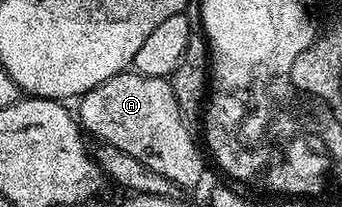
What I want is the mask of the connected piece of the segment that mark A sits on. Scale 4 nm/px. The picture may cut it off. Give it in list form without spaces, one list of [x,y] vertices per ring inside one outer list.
[[[125,70],[119,72],[114,78],[94,86],[94,90],[79,97],[79,104],[78,120],[89,137],[96,136],[92,138],[110,146],[118,146],[118,150],[126,150],[126,154],[138,158],[142,166],[150,166],[150,170],[170,178],[170,182],[174,182],[181,189],[192,188],[203,178],[205,157],[202,155],[201,145],[197,141],[197,145],[192,141],[193,129],[188,128],[186,122],[183,121],[175,101],[174,90],[171,89],[165,77],[143,76],[135,70]]]

